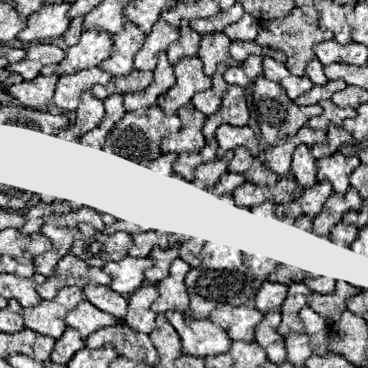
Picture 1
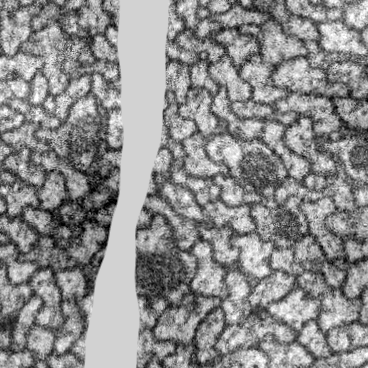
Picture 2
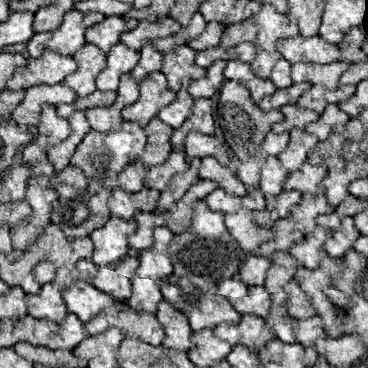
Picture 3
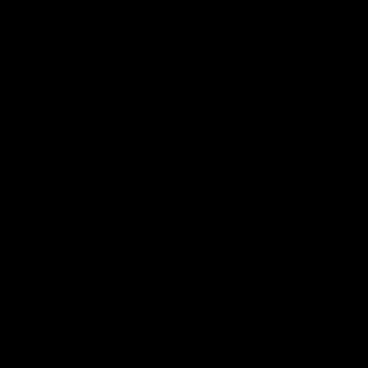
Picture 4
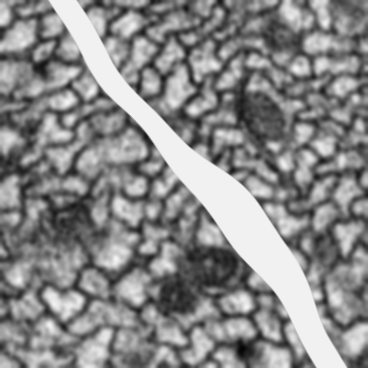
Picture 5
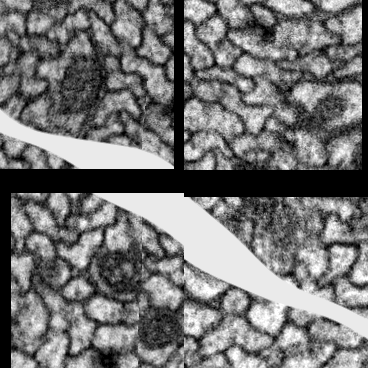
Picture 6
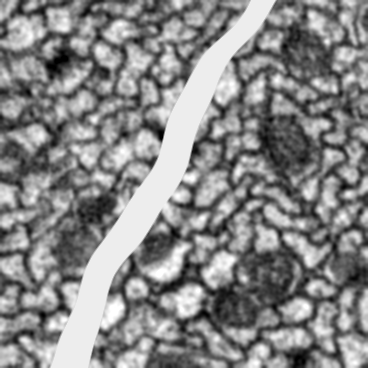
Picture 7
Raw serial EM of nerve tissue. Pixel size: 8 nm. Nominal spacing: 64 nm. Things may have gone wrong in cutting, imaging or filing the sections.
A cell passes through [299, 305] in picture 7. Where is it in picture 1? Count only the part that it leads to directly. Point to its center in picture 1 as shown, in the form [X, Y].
[237, 321]

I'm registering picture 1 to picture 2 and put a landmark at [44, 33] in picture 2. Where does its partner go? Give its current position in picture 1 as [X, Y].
[310, 21]

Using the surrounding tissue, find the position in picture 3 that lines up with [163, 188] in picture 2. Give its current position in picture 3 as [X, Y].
[192, 173]

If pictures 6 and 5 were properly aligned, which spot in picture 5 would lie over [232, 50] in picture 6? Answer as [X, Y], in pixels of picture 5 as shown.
[80, 83]

